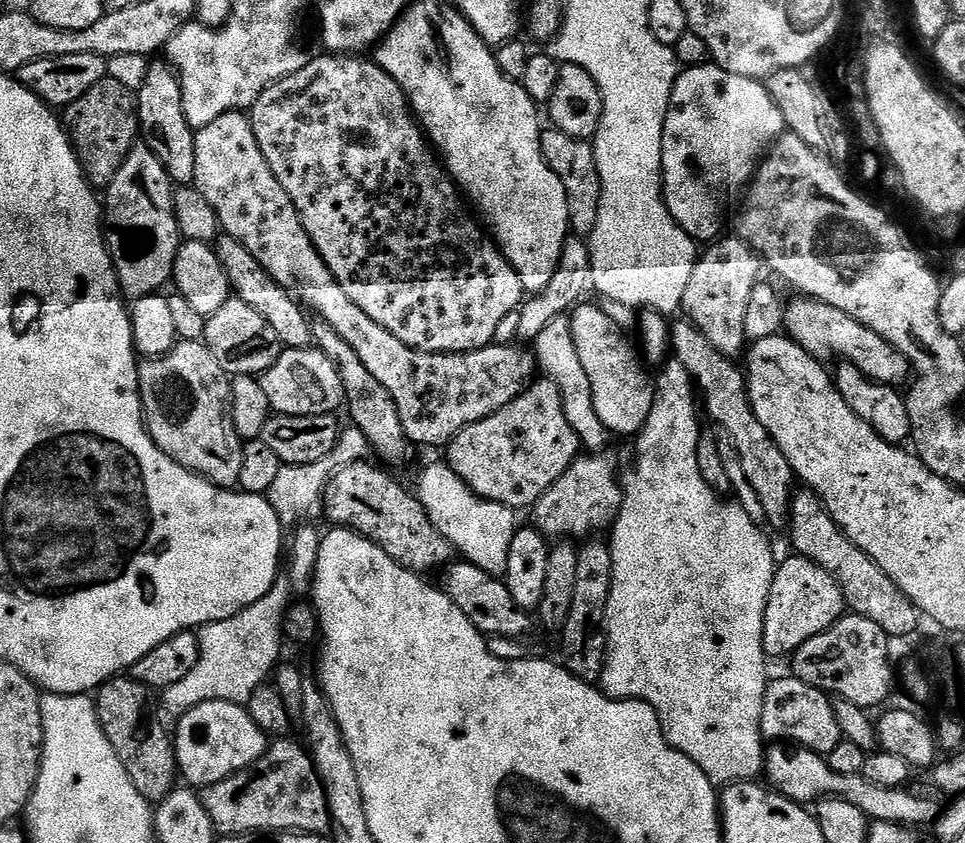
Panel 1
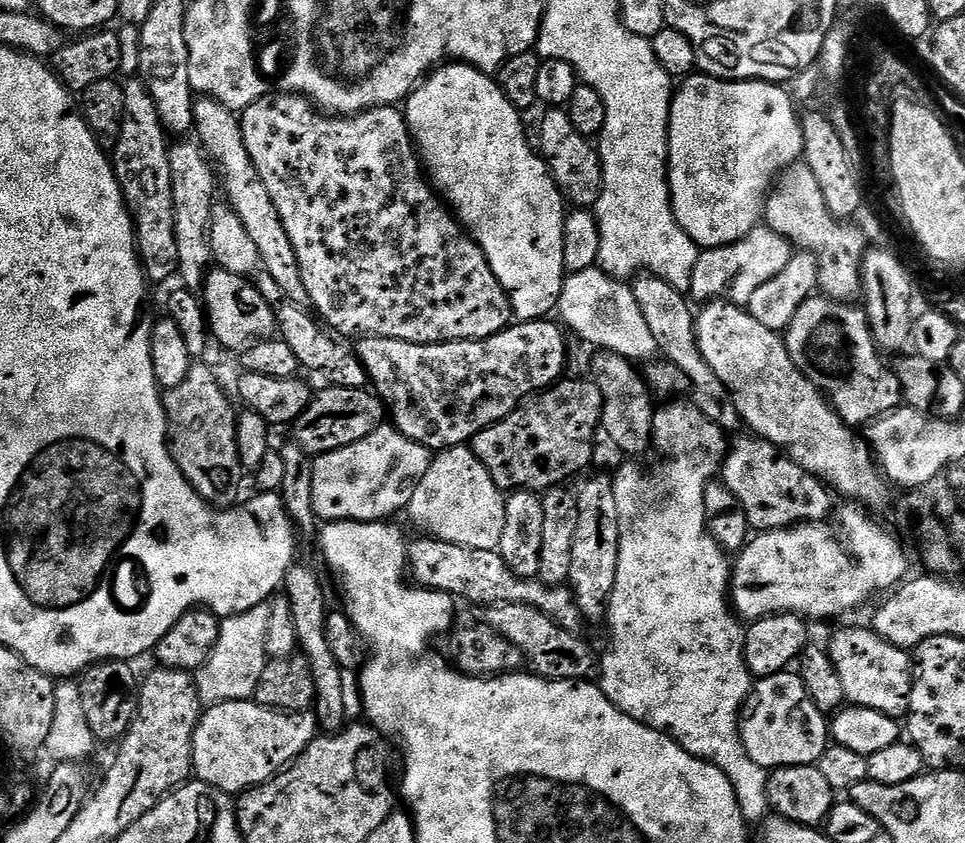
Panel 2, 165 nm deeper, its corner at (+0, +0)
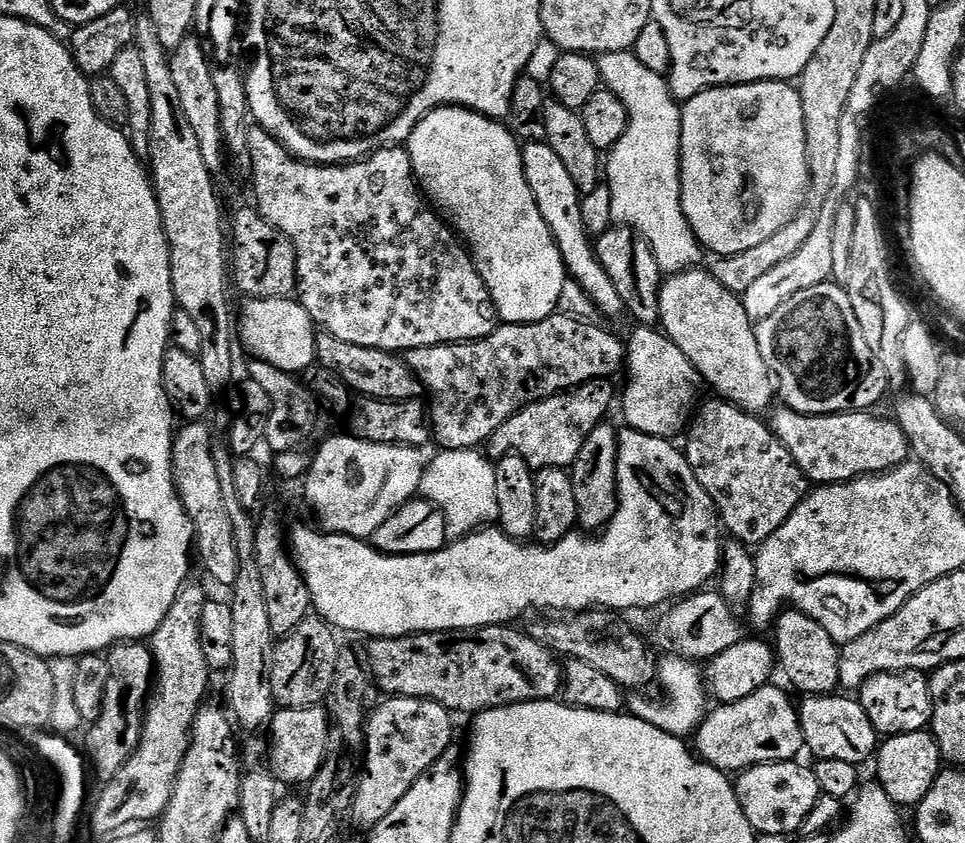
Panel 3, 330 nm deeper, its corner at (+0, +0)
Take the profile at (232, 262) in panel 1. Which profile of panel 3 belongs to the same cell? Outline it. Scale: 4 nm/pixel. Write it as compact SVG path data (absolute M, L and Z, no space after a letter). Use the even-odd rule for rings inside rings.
M321 331L316 337L316 359L319 367L334 370L348 383L353 393L374 400L418 400L425 395L423 384L403 355L370 346L353 346Z

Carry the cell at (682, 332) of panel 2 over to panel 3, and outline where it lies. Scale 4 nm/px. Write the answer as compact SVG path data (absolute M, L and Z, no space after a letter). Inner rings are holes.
M613 226L607 228L603 234L595 237L594 247L596 256L602 262L606 274L610 274L610 282L614 282L614 290L622 294L627 315L632 315L636 322L644 326L656 326L660 322L660 286L662 283L662 273L658 262L652 253L652 247L646 242L646 238L632 228L623 226Z

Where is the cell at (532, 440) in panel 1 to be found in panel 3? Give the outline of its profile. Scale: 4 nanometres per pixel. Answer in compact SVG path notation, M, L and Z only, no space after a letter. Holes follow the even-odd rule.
M611 379L587 380L577 388L567 392L557 392L555 396L547 396L544 400L535 400L521 410L515 412L492 435L491 455L520 456L533 470L542 468L567 468L578 458L578 450L582 450L582 442L599 424L605 423L608 407L612 404Z

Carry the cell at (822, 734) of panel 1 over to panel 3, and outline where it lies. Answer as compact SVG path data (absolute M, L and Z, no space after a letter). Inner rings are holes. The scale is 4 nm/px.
M769 682L738 702L717 703L694 733L696 755L719 772L729 774L739 774L755 764L796 760L799 752L803 753L806 748L800 725L800 709L795 699L792 701L774 685Z

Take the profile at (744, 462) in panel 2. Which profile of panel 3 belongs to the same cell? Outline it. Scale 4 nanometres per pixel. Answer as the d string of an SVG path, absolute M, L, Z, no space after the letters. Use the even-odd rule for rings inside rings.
M711 399L705 404L703 401L691 417L690 427L686 432L688 465L694 470L706 494L710 494L712 505L716 507L727 535L741 544L759 546L767 536L774 534L774 530L778 530L778 526L782 526L782 522L786 522L786 518L790 518L790 514L804 500L810 482L794 462L790 450L782 446L780 439L772 433L771 427L765 421L764 424L760 421L763 419L759 415L744 411L731 400Z

